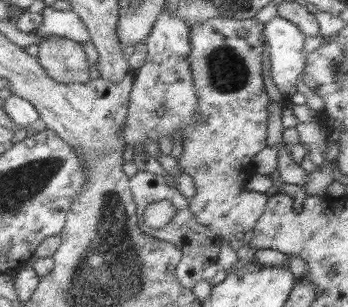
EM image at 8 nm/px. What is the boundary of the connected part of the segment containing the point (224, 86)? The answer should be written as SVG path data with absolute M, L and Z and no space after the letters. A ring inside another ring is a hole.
M221 17L210 18L204 23L196 23L189 27L190 52L188 52L188 67L190 67L190 77L192 77L194 95L196 95L196 122L190 126L190 130L188 130L182 138L182 156L180 156L177 161L178 165L180 165L180 169L182 169L182 173L192 177L192 183L194 183L194 196L188 199L188 209L190 209L190 213L194 215L194 219L196 219L198 224L208 227L210 232L214 233L218 238L230 240L231 246L244 242L244 238L249 235L250 230L254 228L254 223L256 223L258 217L263 213L267 201L267 196L264 193L246 191L243 189L245 182L256 173L253 168L252 158L266 147L266 126L268 120L268 109L266 108L270 99L266 95L266 91L264 91L264 82L262 81L262 29L263 24L255 19L232 19Z

